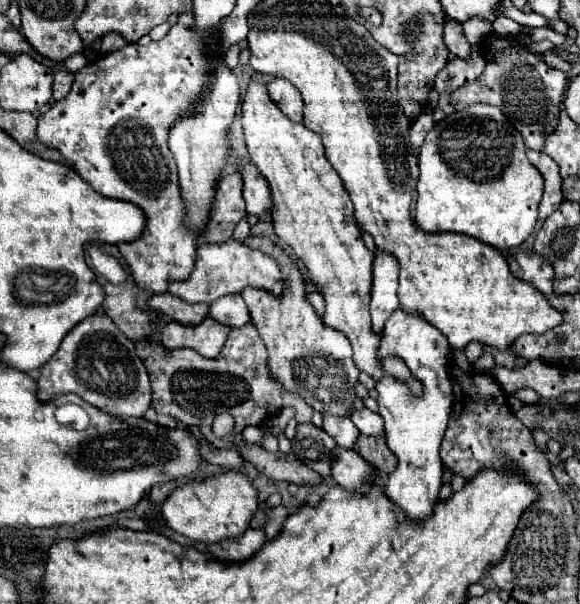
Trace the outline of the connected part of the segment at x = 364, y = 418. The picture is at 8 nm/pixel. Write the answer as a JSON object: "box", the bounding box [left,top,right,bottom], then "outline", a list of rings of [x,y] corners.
{"box":[351,408,385,436],"outline":[[[369,408],[355,410],[351,414],[351,420],[359,428],[359,432],[365,434],[365,436],[381,436],[381,434],[385,434],[383,418],[377,412],[371,412]]]}

